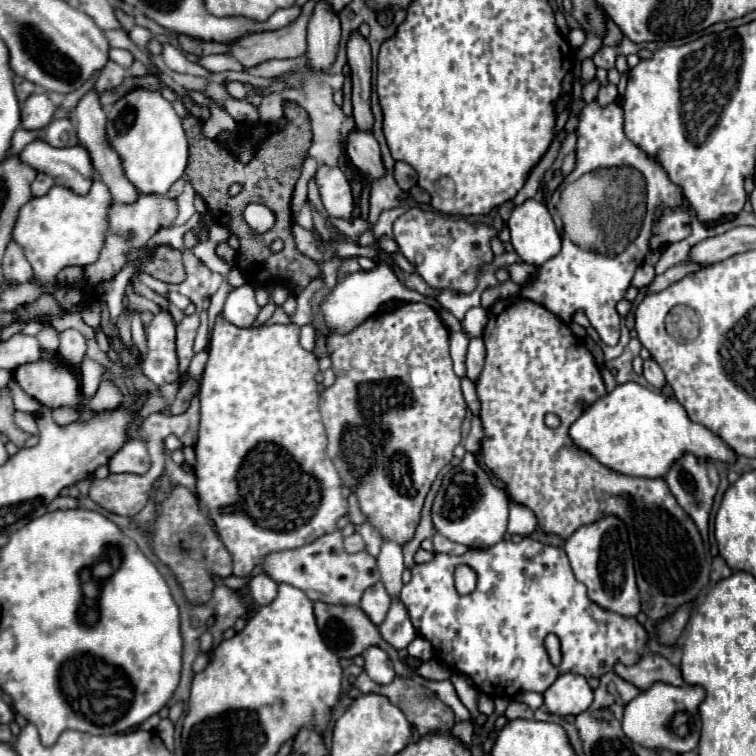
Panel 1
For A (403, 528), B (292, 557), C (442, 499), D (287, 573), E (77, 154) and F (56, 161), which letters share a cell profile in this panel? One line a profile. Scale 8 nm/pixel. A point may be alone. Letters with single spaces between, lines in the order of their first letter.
A
B D
C
E F

